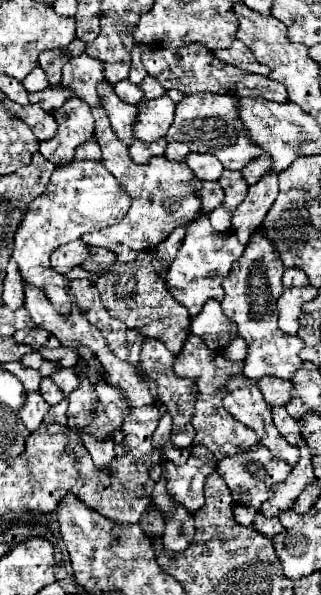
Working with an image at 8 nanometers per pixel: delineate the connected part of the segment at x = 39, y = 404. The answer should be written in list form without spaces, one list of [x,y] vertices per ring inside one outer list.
[[[28,393],[26,395],[26,405],[24,405],[20,415],[22,415],[22,421],[30,433],[40,427],[40,423],[48,415],[48,409],[50,409],[50,405],[42,399],[40,393]]]

